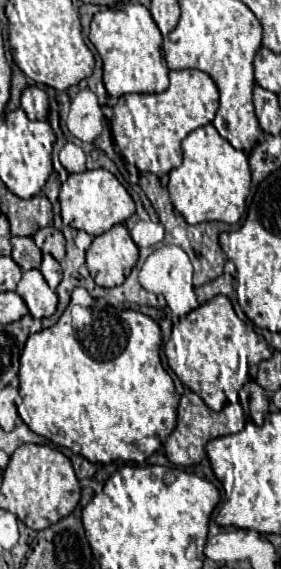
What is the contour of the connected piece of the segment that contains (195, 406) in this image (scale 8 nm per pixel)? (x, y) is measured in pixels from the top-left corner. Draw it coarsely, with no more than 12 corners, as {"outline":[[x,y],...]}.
{"outline":[[186,391],[166,457],[192,467],[206,457],[210,437],[240,432],[239,402],[212,411]]}

